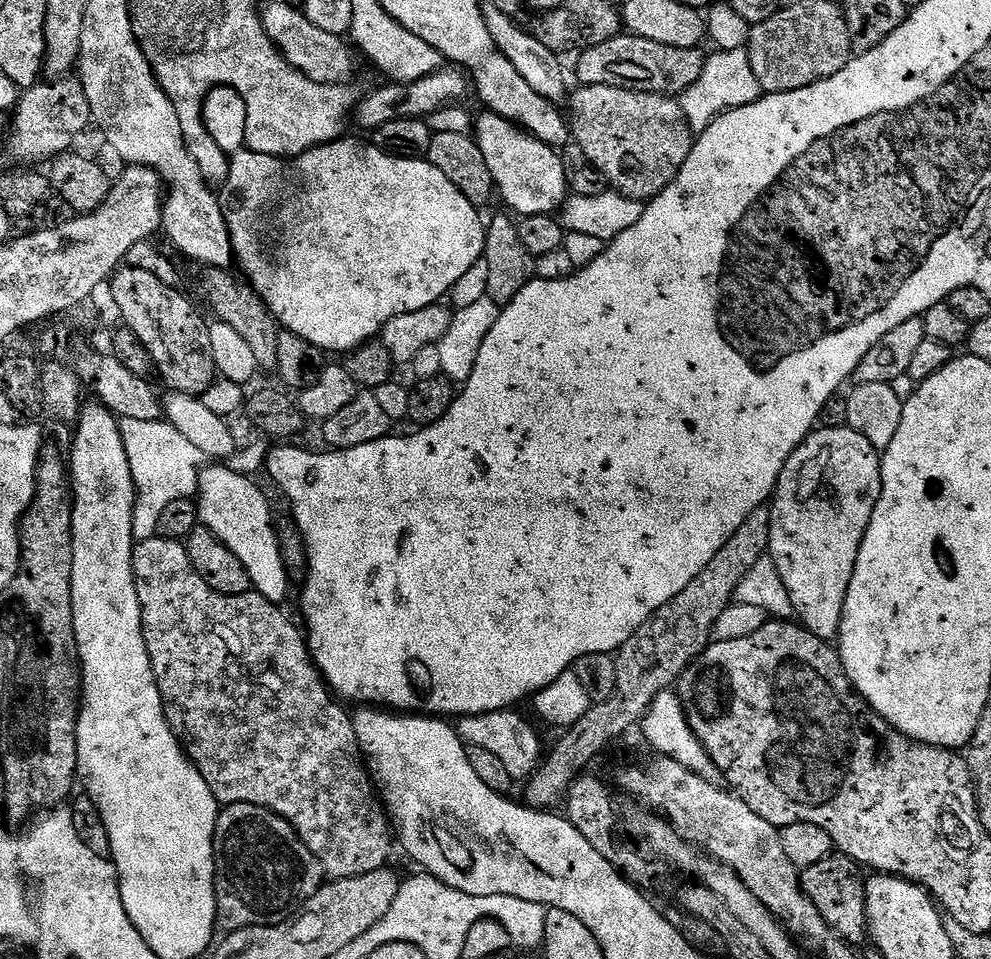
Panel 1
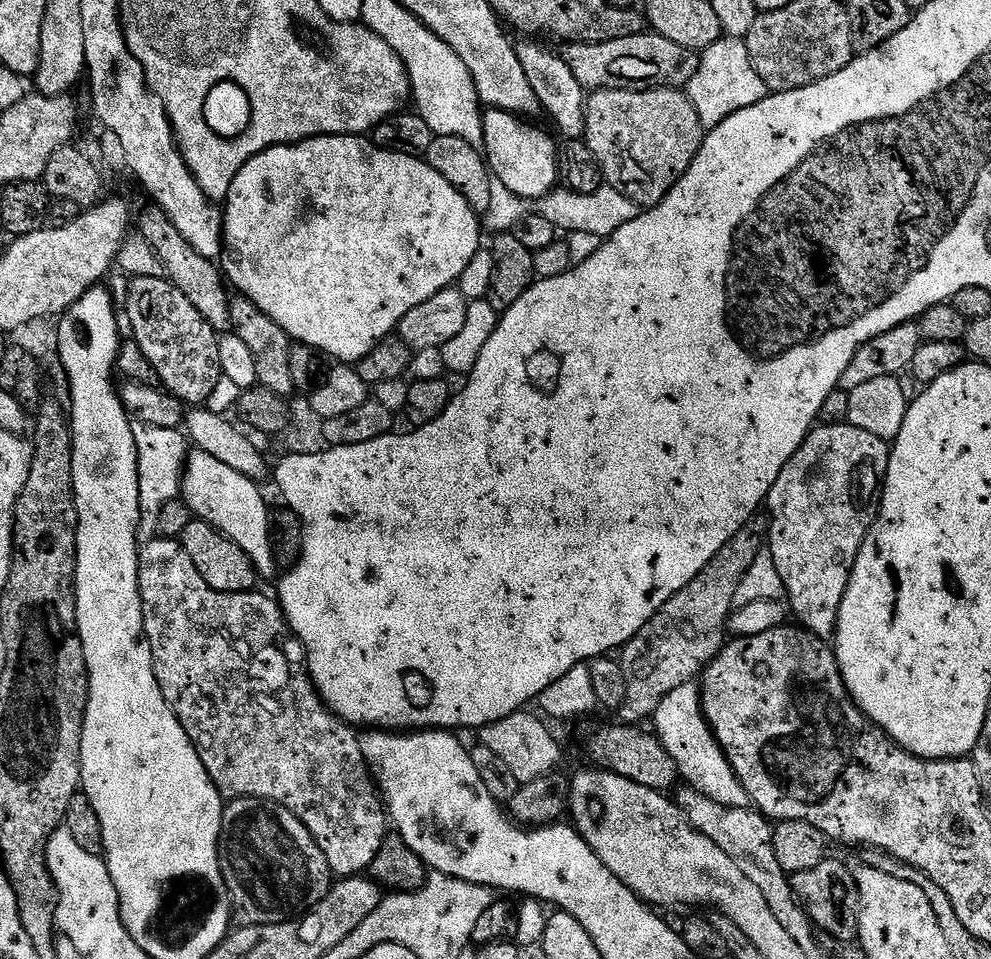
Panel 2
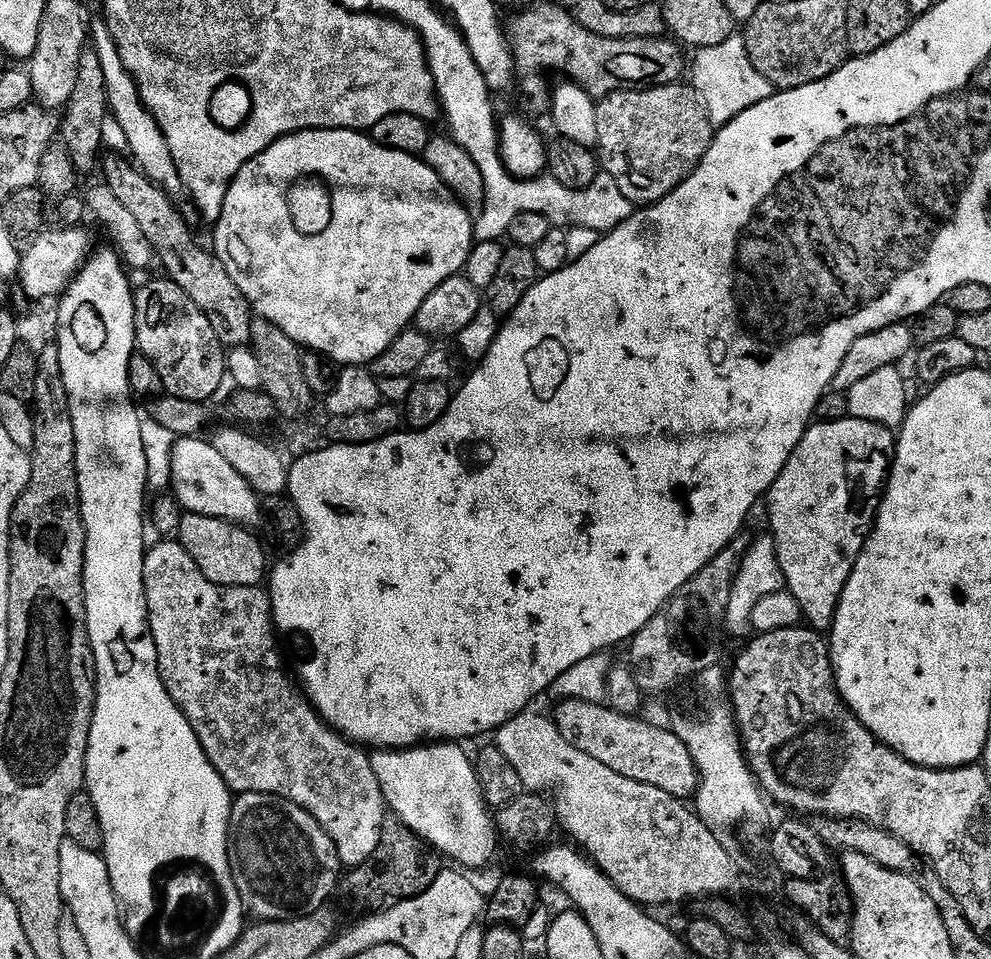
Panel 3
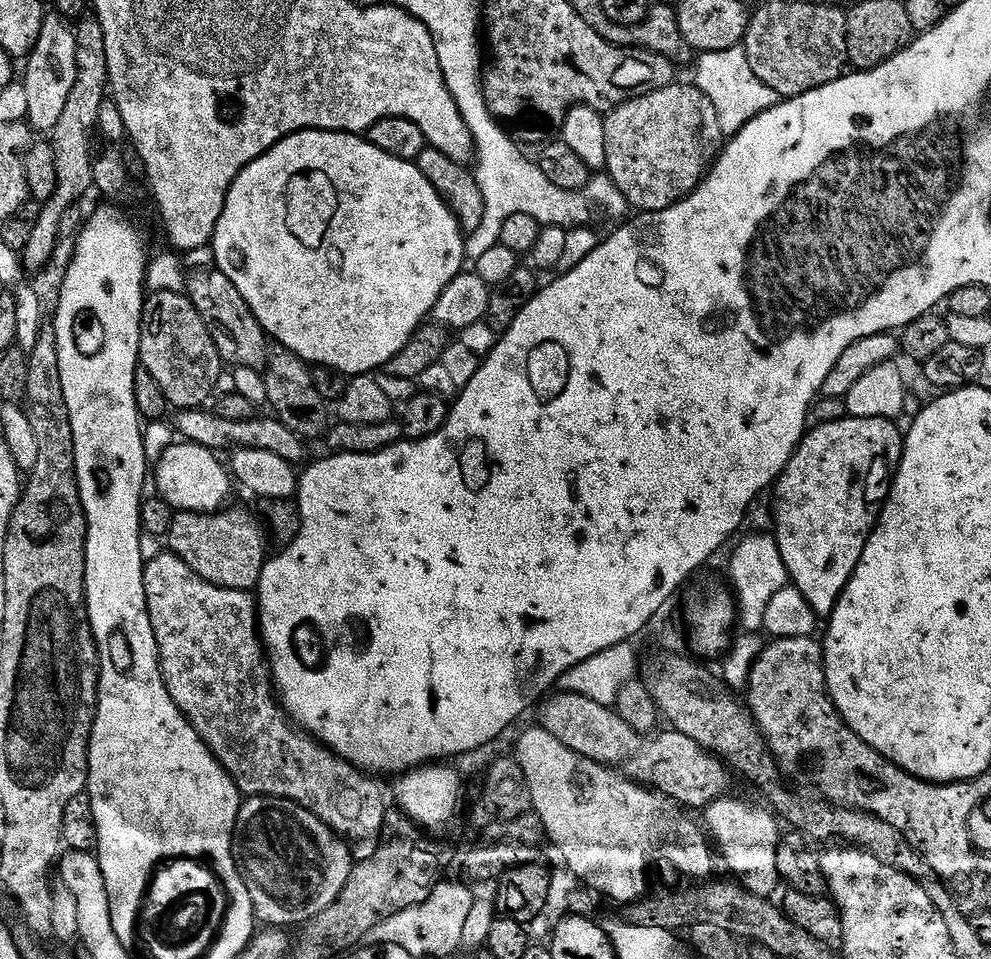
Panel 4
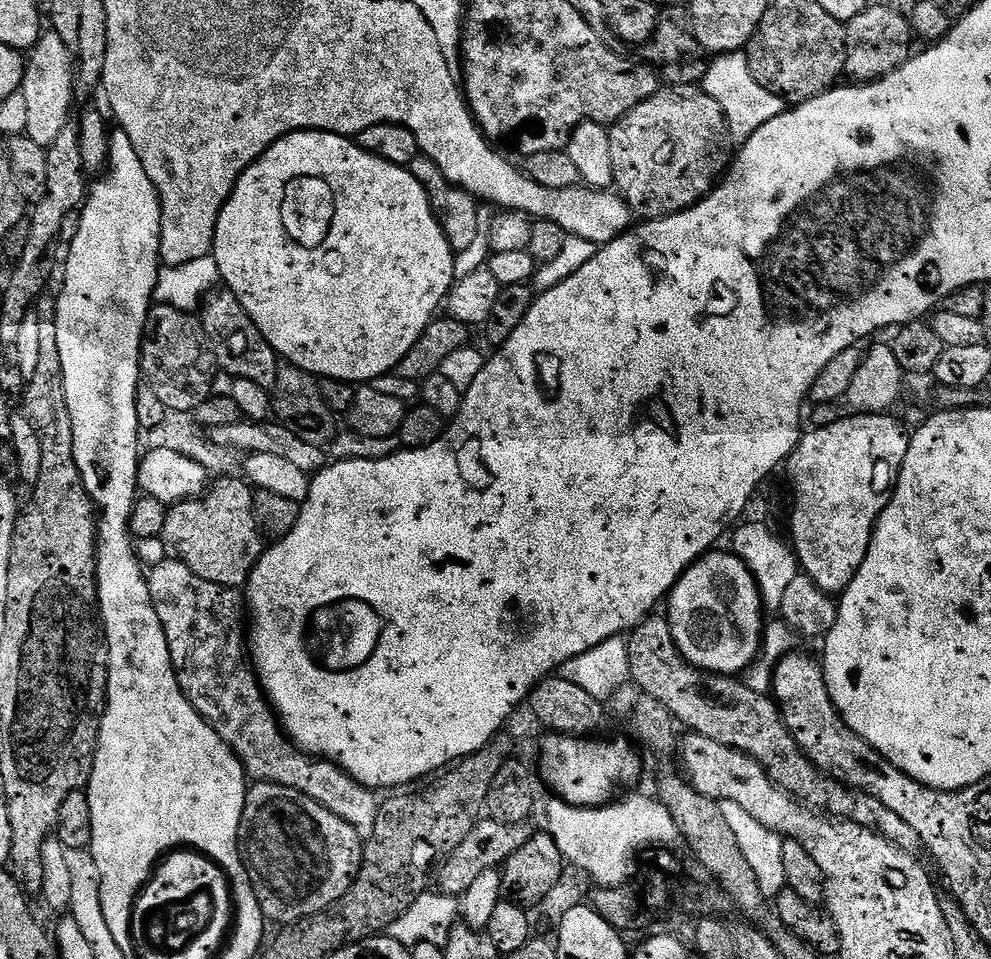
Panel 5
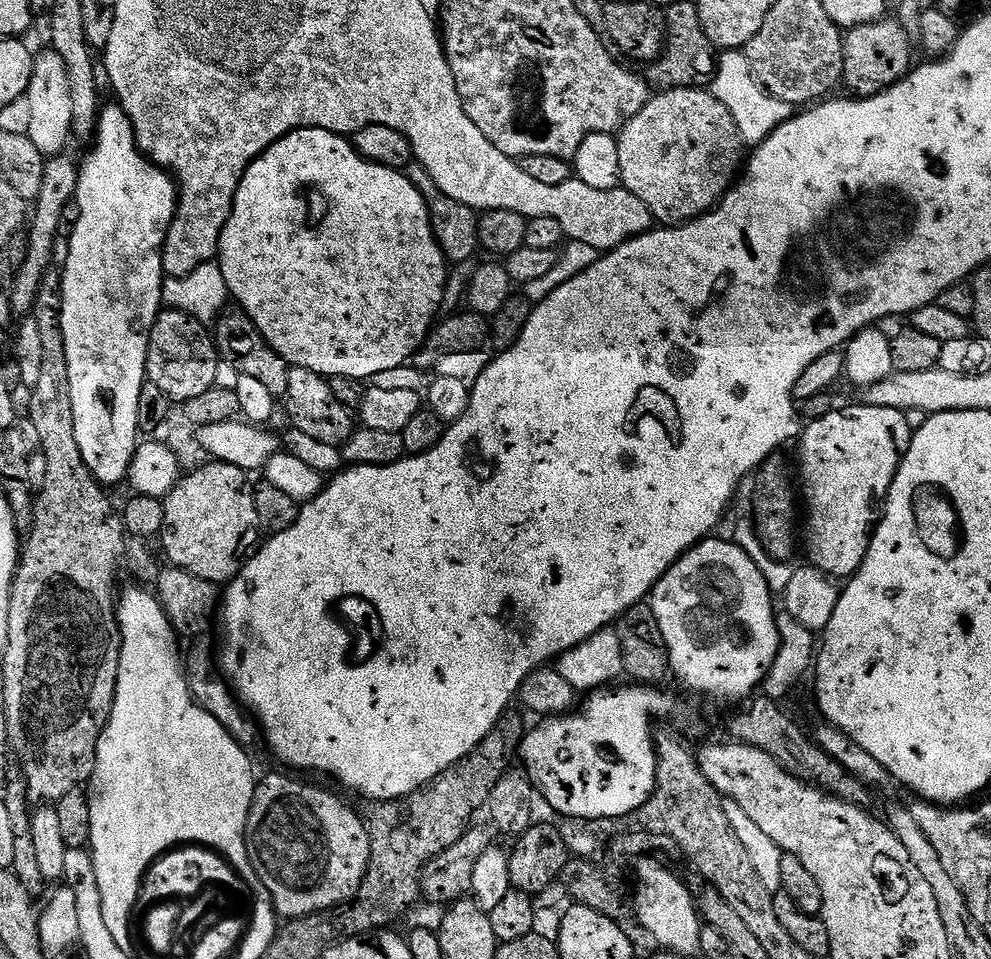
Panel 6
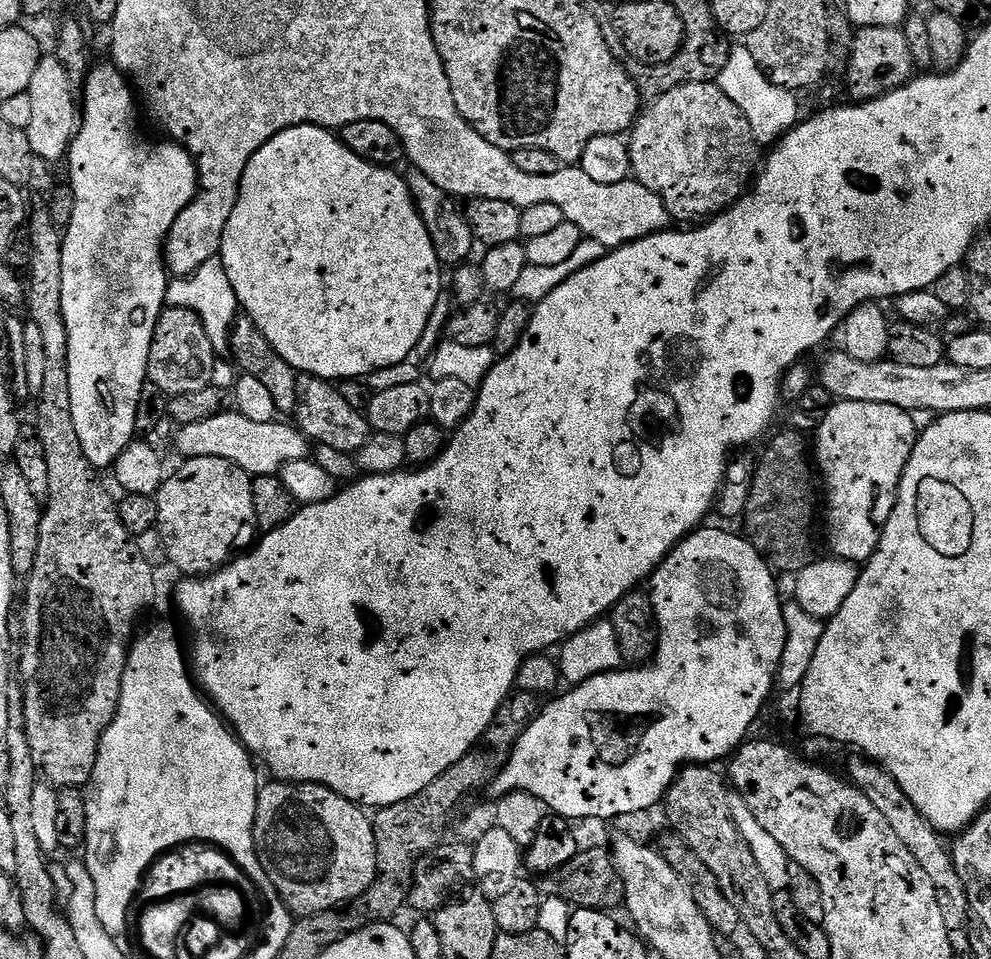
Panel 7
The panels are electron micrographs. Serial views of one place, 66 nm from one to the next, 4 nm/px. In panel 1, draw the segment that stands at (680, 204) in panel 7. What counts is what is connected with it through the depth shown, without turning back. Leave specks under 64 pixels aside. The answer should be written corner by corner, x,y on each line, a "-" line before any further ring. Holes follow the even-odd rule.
601,84
577,87
571,97
570,132
574,143
586,150
586,158
602,170
609,185
631,200
651,202
665,192
682,170
686,158
692,152
694,133
688,124
686,114
680,108
679,99
658,96
655,92
631,92
628,88
615,88

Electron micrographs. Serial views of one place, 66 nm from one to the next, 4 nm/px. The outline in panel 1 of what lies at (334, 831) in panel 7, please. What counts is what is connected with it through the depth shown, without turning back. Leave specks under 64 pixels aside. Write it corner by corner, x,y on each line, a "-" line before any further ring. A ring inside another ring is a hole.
229,804
221,807
214,830
214,870
216,871
216,922
225,933
250,926
281,924
311,900
322,887
322,869
300,841
300,836
278,814
253,804

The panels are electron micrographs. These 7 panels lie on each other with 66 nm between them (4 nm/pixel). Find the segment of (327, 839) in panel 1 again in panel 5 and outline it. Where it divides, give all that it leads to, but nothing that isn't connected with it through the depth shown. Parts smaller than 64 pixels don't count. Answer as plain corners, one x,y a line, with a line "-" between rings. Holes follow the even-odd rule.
171,558
150,569
146,579
154,610
158,614
158,622
162,622
162,630
166,634
174,674
178,678
182,694
190,702
190,706
198,710
200,717
231,746
233,754
242,762
245,773
253,781
262,784
277,784
290,790
298,790
306,794
306,798
314,798
314,802
326,806
326,810
330,810
332,814
338,814
342,822
350,822
350,826
358,830
360,837
371,836
381,806
381,801
376,800
377,793
365,784
359,784
336,764
310,756
297,748
280,727
280,721
277,720
268,697
264,695
246,655
245,597
237,589
223,588
214,582
206,582
206,578
198,578
194,570

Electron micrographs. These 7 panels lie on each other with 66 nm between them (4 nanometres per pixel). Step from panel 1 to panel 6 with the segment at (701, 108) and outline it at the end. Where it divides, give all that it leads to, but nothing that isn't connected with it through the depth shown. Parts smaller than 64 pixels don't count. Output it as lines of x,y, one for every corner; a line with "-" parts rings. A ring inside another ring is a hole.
724,50
719,53
710,91
718,98
718,102
722,102
722,106
726,106
726,110
730,110
740,137
748,146
760,144
794,115
793,105
782,102
782,98
774,98
774,94
770,94
757,82
747,55
740,50

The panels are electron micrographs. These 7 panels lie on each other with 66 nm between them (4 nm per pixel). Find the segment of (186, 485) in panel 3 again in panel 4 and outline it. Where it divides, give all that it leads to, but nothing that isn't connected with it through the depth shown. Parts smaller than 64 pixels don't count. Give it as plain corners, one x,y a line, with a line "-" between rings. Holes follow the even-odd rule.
174,442
160,456
160,459
154,464
154,484
156,480
156,488
159,499
164,500
176,512
219,512
229,503
228,495
234,489
234,480
230,475
229,469
226,467
219,455
191,442

